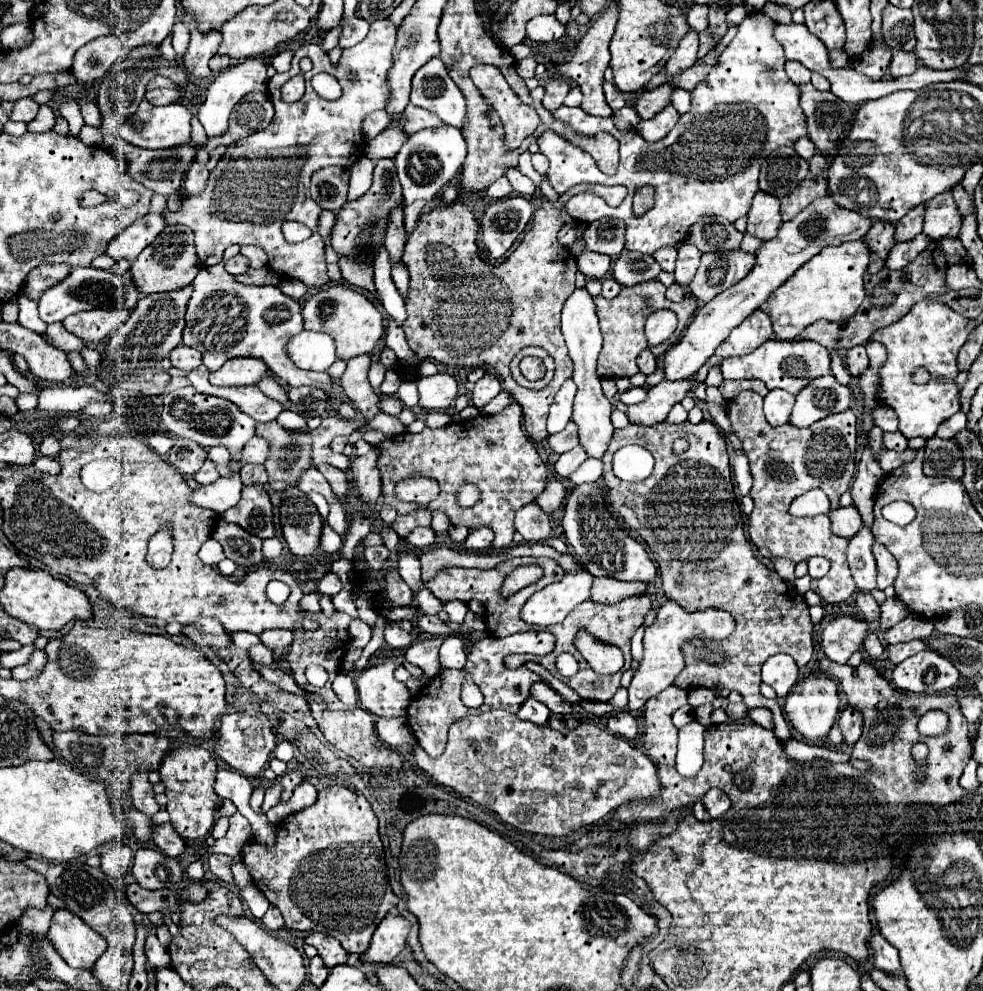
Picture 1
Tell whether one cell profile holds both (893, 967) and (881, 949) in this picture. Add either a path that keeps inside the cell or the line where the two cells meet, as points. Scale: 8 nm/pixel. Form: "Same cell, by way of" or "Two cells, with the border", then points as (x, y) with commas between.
Same cell, by way of (882, 960)

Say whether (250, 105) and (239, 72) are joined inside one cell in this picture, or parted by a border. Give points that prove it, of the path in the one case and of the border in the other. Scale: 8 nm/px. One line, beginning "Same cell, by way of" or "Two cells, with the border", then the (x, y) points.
Two cells, with the border (209, 138), (220, 138), (226, 134), (232, 111), (240, 102), (240, 99), (244, 98), (244, 95), (255, 91), (266, 91)

